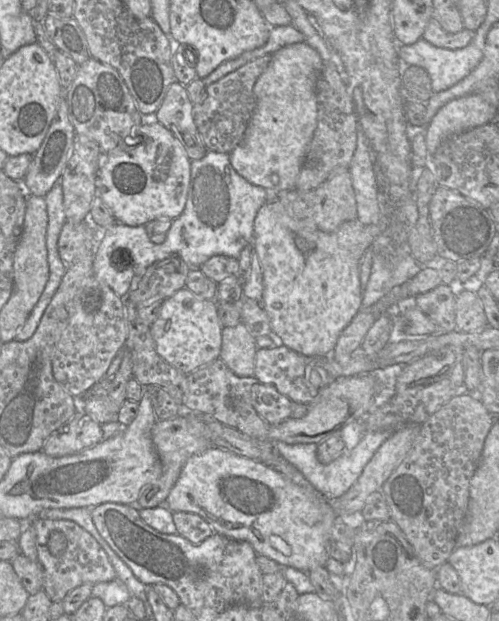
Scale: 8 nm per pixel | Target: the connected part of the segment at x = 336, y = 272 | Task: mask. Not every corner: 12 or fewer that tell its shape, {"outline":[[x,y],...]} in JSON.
{"outline":[[387,219],[293,232],[254,221],[261,305],[281,343],[330,356],[361,308]]}

